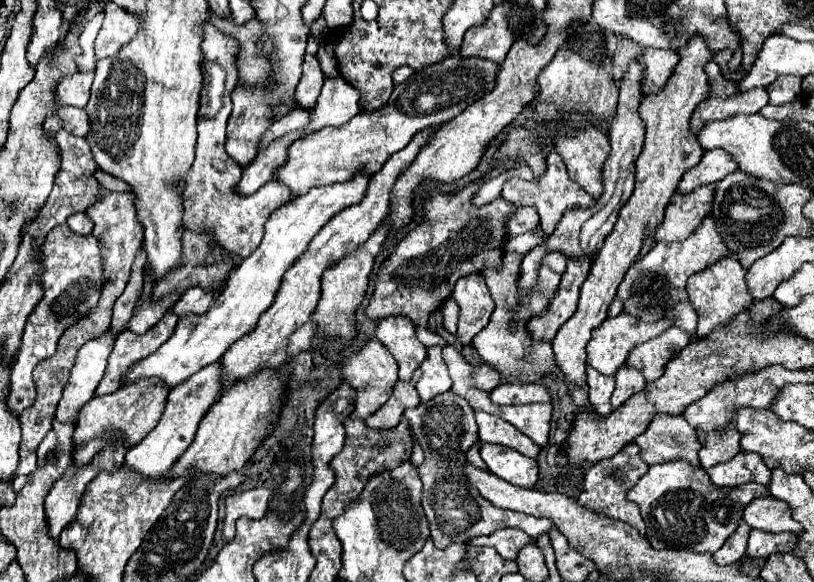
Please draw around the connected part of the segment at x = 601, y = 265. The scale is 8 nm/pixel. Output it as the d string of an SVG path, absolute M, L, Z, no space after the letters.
M695 33L695 35L691 35L691 39L687 39L687 45L677 49L677 55L679 55L679 63L673 69L671 77L667 79L665 87L659 89L657 93L645 95L641 99L639 113L641 113L641 119L645 121L647 137L645 137L643 151L637 159L635 191L629 197L629 201L621 207L611 235L603 241L603 247L593 257L591 271L581 285L581 297L577 303L577 311L573 313L573 317L569 317L559 327L559 331L553 339L555 365L557 365L563 381L573 389L579 389L585 385L585 359L587 359L585 345L593 337L593 331L607 319L607 311L617 293L617 287L623 281L627 269L631 267L631 263L635 261L635 257L641 249L641 241L645 237L645 225L661 219L665 205L669 203L671 195L677 191L677 183L679 183L681 175L687 169L695 167L703 155L703 149L701 149L695 133L691 131L689 119L691 119L691 113L697 107L697 103L701 103L709 95L709 81L707 81L705 65L707 65L707 61L713 59L713 53L709 51L705 37Z

